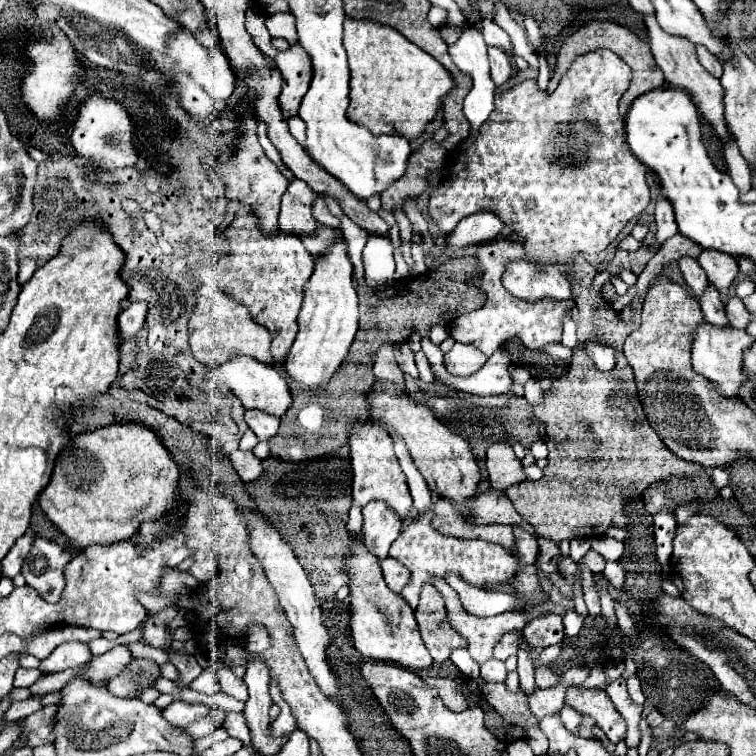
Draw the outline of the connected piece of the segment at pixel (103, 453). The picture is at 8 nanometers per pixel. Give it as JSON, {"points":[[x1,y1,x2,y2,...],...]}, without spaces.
{"points":[[112,424,96,432,78,434,74,442,58,454,50,484,38,496,38,504,50,522,62,530,70,544,82,552,92,544,106,546,130,540,134,534,138,534,138,526,142,522,166,518,172,514,180,506,178,476,178,466,152,430,140,424]]}

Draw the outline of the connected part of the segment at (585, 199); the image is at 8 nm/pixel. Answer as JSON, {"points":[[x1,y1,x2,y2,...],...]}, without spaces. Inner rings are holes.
{"points":[[594,50,590,54,582,54,578,56,572,66,568,68,568,72,562,76,558,88,554,92,548,90,540,90,536,80,524,80,508,90,498,90,494,94,494,112,488,116,488,120,480,126,478,136,468,136,464,140,464,144,458,144,446,158,446,178,430,192,428,198,428,212,434,220,434,224,438,226,438,230,442,234,450,234,458,222,470,214,476,214,480,210,490,210,494,214,498,214,498,218,508,226,508,230,512,230,522,244,522,250,526,252,526,258,518,258,518,260,510,260,510,264,506,264,506,270,502,274,502,284,504,288,514,294,516,298,524,298,528,302,534,300,542,300,542,298,554,298,554,300,568,300,572,296,572,274,574,274,574,260,580,254,598,254,602,250,606,250,608,244,612,244,616,240,616,236,620,234,620,230,626,226,626,222,634,216,638,216,650,202,650,188,646,184,646,166,632,154,632,150,628,148,626,142,626,132,624,132,624,118,618,112,618,100,624,94,624,90,628,88,630,82,630,68,622,62,622,58,618,58,614,52,610,50]]}

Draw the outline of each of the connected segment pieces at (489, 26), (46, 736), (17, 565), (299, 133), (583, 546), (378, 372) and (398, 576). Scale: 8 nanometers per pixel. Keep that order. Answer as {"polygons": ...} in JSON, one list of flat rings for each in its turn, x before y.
{"polygons":[[[482,20,482,36,484,36,486,44,490,44,490,46,508,48,508,44,510,44,508,34,494,20]],[[54,704,46,706,30,716,22,719,20,724,20,738,26,740,26,744,30,748,36,748,40,744,52,744,54,742,54,734,50,732,48,722,52,722,52,714,54,714]],[[26,532,22,538,16,540,16,544,12,546,12,550,10,550,10,552,6,554,6,558,2,560,2,576,14,578,16,574,20,574,22,560,26,558,32,542,34,542,34,534,32,534,32,532]],[[294,116,294,118,288,120,288,126,290,126,292,136,294,136,302,146,306,146,306,124,304,124,304,120,302,120,300,116]],[[576,538,570,542,570,558,578,562,590,550,590,538]],[[384,342,378,352,376,352,376,360,374,360,374,376,378,380,392,380,396,382,400,388,404,384,404,374,398,368,396,360,394,360,394,346]],[[384,558,380,564,382,564,384,580,392,592,400,592,406,586,406,582,410,582,410,570,406,570,406,566,398,564,398,560]]]}

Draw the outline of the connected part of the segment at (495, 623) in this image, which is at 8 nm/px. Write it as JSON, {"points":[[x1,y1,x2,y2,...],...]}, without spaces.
{"points":[[434,578,433,585,436,587,436,590,444,596,444,602,446,602,446,610,448,610,448,620,450,624,454,626,454,630,458,630,458,634,462,634,462,638,468,640,468,652,470,656,478,662,478,664,484,664,492,658,492,650,496,646,496,642,512,632,512,630,522,630,526,626,526,616,528,612,526,610,516,610,516,612,504,612,504,614,498,614,498,616,492,616,492,618,478,618,478,616,472,616,464,610,462,602,460,602,460,596,456,590,452,590,445,580,442,578]]}

